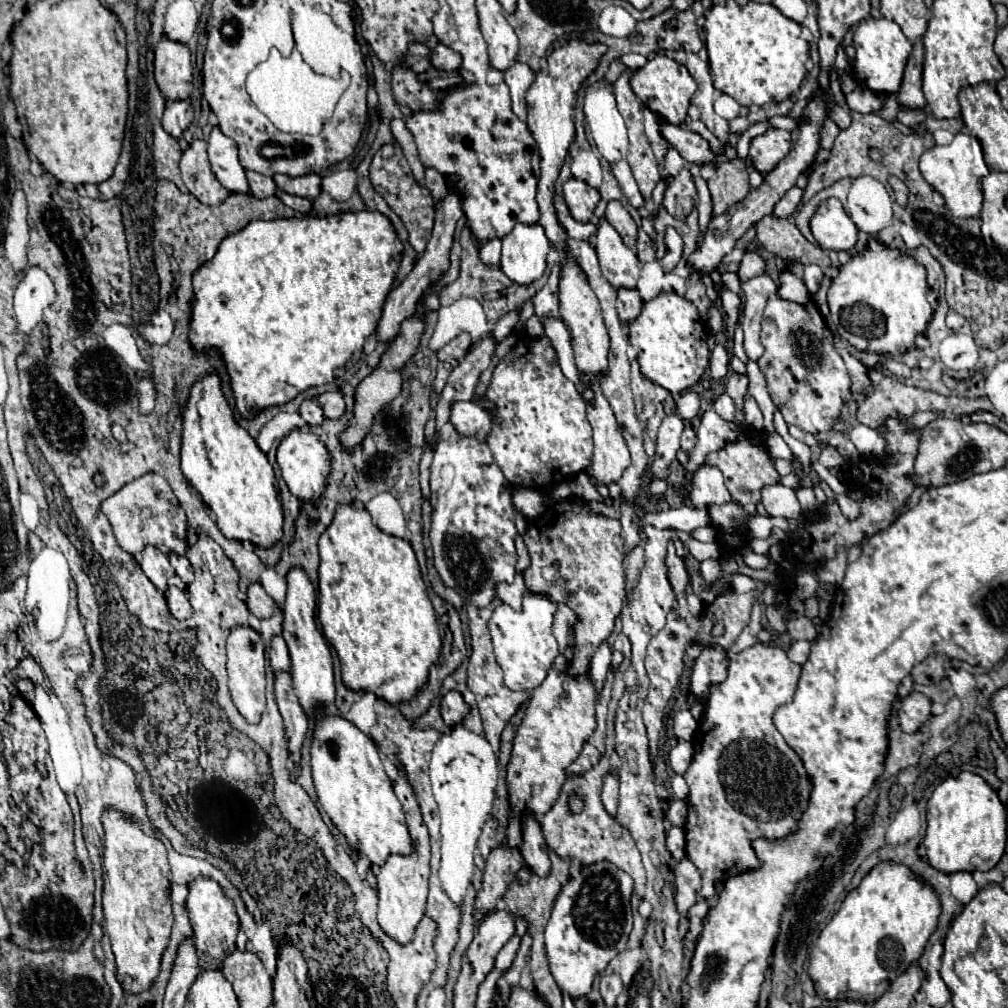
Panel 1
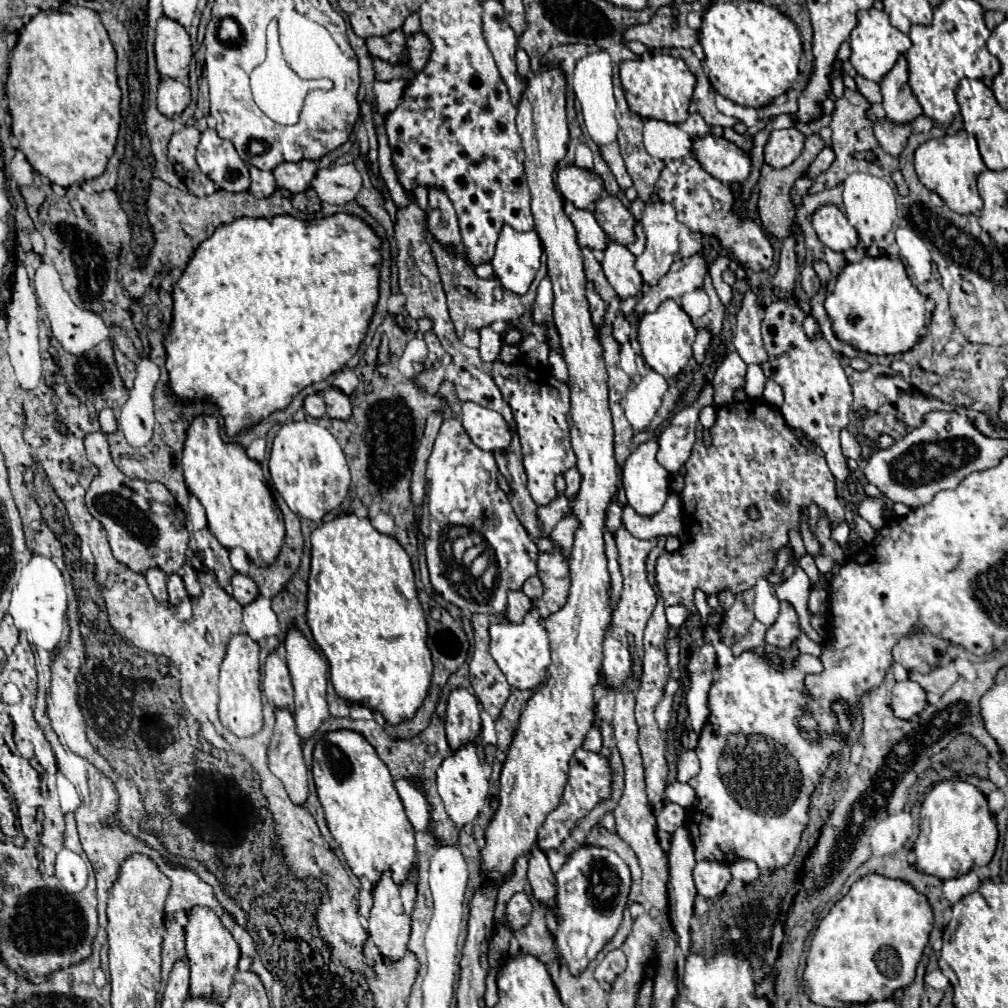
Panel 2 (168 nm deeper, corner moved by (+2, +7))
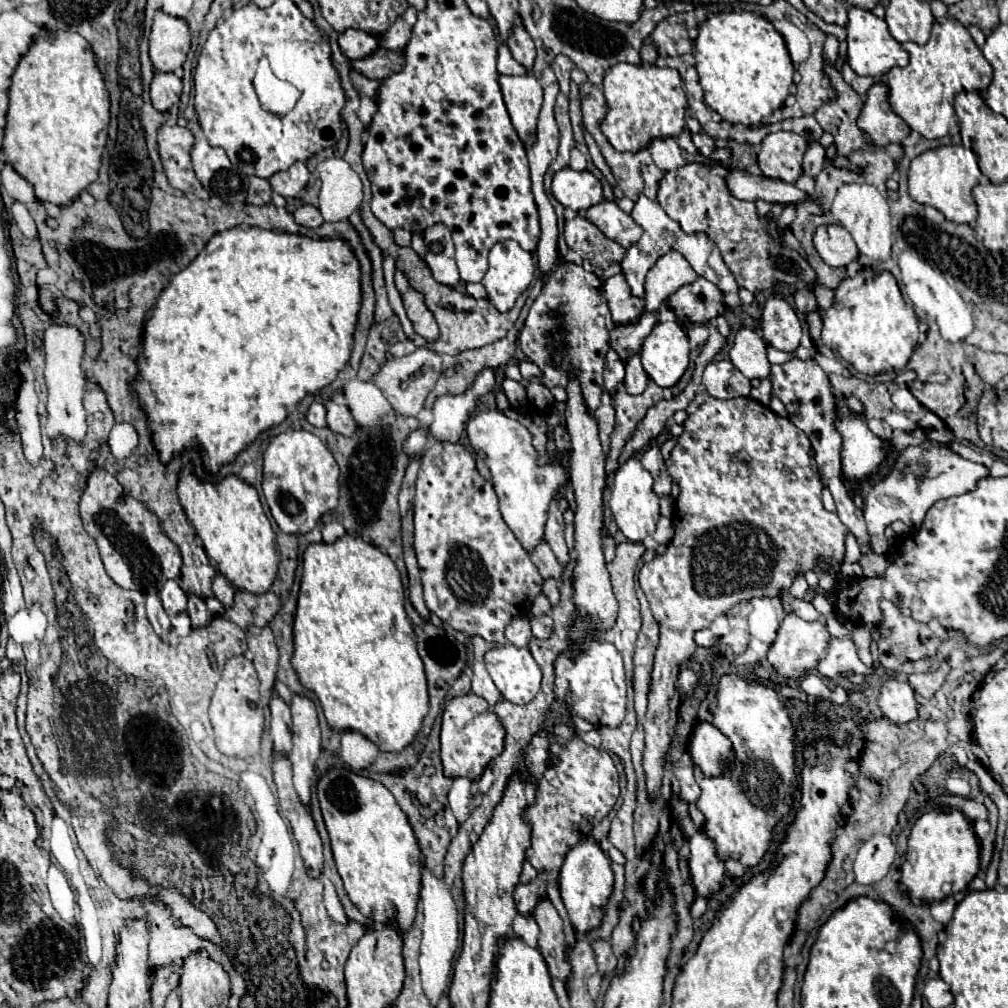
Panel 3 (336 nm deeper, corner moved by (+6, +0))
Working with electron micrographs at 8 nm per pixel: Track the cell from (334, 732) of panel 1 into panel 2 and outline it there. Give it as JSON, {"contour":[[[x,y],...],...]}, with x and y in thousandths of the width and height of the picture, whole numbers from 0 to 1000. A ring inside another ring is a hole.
{"contour":[[[329,725],[312,743],[310,767],[325,822],[349,866],[373,878],[379,866],[387,864],[395,878],[401,876],[413,858],[411,822],[393,787],[389,769],[369,739],[357,727]]]}

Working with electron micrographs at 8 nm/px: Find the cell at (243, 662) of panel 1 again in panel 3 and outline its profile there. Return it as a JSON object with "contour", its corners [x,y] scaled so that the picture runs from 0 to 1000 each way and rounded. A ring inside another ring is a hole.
{"contour":[[[242,649],[226,653],[220,673],[214,679],[210,698],[208,698],[208,716],[214,728],[214,740],[224,750],[248,752],[258,744],[258,733],[262,724],[262,703],[258,700],[257,674],[250,663],[250,655]]]}

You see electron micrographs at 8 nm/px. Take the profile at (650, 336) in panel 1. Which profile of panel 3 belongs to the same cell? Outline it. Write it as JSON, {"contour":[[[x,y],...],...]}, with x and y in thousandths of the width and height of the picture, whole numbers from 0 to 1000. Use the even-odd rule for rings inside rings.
{"contour":[[[653,319],[635,347],[641,371],[657,385],[665,385],[677,375],[683,365],[683,353],[683,335],[673,319]]]}

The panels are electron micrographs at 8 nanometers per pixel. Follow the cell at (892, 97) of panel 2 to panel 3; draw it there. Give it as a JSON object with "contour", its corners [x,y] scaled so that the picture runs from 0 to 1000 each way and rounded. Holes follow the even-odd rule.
{"contour":[[[869,81],[861,89],[861,97],[857,101],[855,113],[851,117],[853,129],[867,141],[867,145],[875,147],[879,143],[893,143],[897,135],[903,133],[901,123],[889,115],[881,101],[883,87],[879,81]]]}

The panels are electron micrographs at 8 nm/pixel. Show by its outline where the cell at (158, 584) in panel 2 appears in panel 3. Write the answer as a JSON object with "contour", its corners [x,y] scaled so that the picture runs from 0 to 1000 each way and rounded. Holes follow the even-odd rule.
{"contour":[[[145,589],[145,605],[147,605],[147,615],[153,621],[155,629],[161,635],[167,635],[167,625],[169,625],[169,613],[165,605],[161,603],[161,597],[157,589]]]}

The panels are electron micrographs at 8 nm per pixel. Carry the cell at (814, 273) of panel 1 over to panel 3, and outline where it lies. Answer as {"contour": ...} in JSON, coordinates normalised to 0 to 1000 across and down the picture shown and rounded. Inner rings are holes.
{"contour":[[[792,286],[788,290],[788,300],[790,300],[790,306],[794,310],[806,310],[806,308],[812,308],[812,300],[810,300],[810,294],[804,286]]]}

